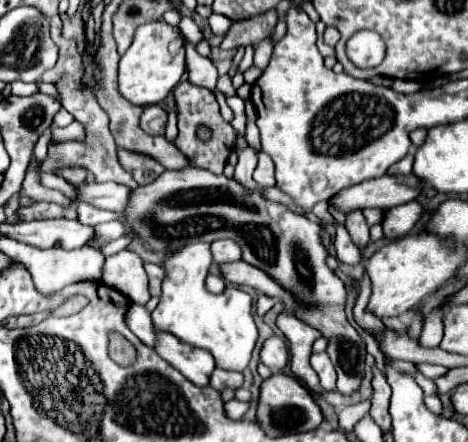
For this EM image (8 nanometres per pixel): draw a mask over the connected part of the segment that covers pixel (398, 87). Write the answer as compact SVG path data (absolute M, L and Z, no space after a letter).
M392 81L390 87L398 93L416 93L422 85L418 81Z

